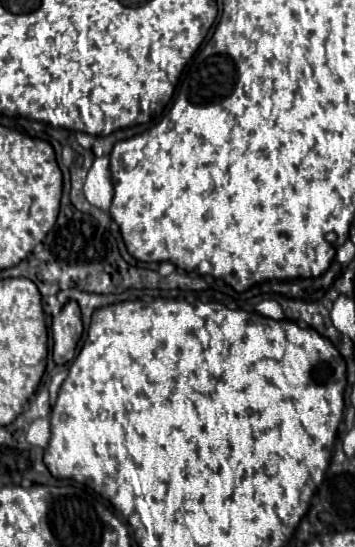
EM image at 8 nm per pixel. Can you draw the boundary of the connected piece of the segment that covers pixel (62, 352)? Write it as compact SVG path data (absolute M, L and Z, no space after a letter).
M67 301L59 315L53 317L53 359L57 365L63 365L75 357L77 341L81 339L83 325L81 325L81 311L77 301Z

